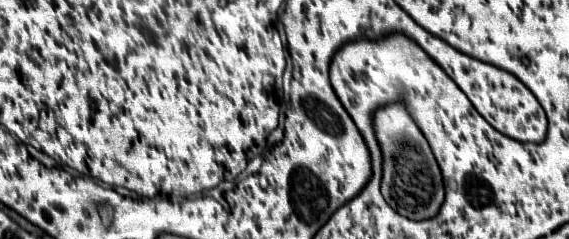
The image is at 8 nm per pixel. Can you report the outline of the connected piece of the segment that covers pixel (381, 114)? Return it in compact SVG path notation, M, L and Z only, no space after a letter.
M391 104L387 108L379 108L373 116L375 134L383 150L383 180L381 194L387 204L409 220L425 220L439 212L443 204L443 180L439 166L431 154L431 148L415 122L409 118L401 104Z

